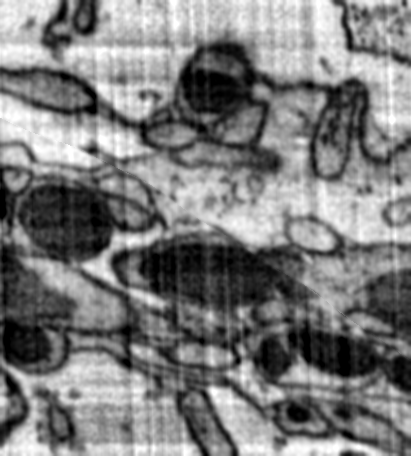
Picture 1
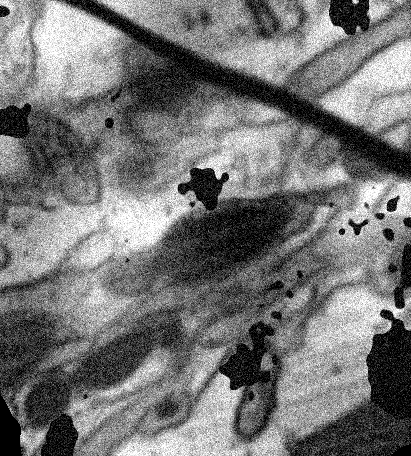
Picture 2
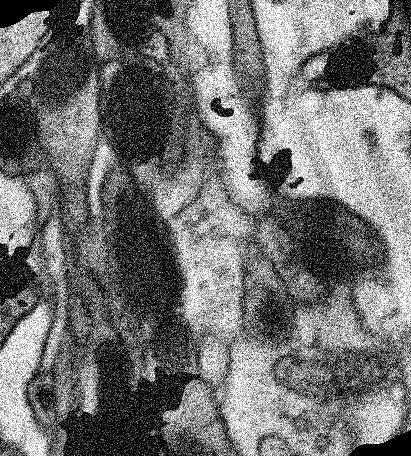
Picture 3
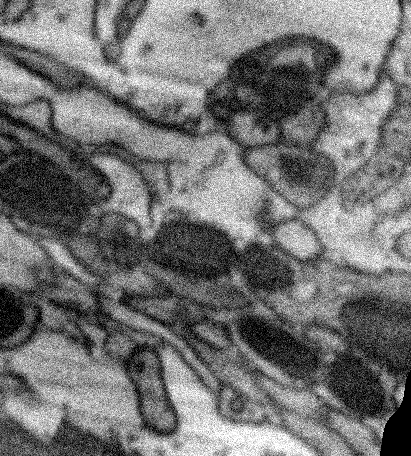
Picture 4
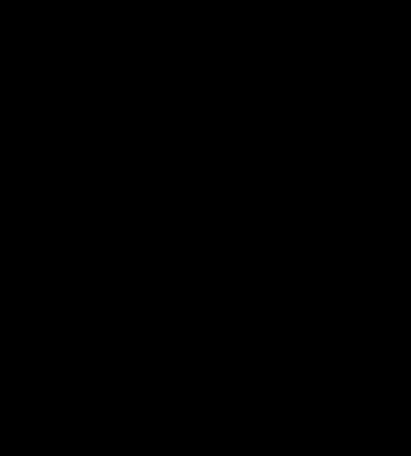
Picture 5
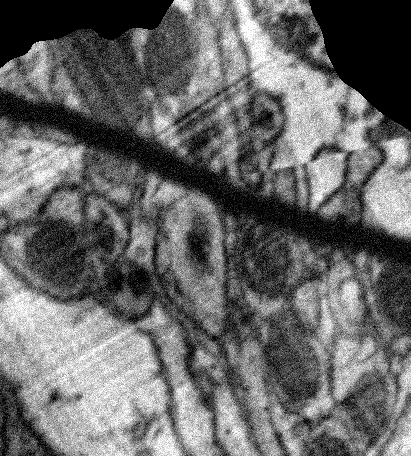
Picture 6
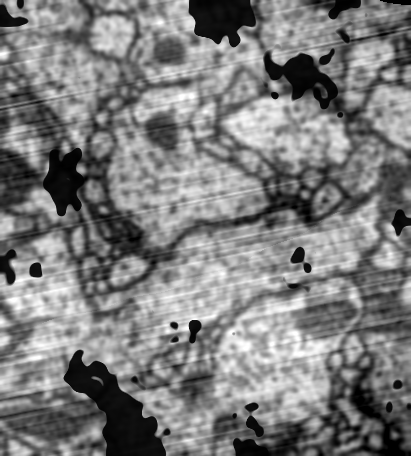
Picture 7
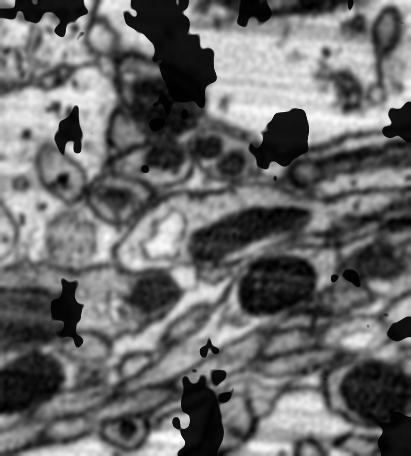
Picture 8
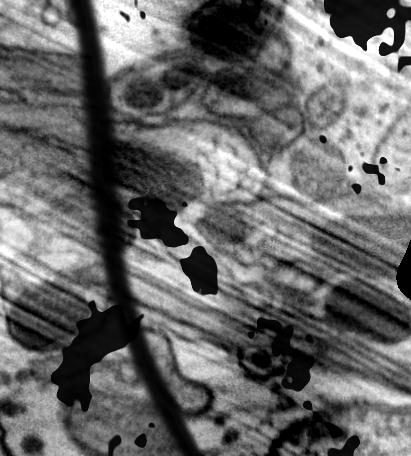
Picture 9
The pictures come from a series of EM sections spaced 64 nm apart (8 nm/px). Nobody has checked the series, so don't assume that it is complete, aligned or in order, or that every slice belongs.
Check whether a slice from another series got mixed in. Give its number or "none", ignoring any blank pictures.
7

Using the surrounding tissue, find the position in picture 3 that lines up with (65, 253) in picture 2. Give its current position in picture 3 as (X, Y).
(230, 392)

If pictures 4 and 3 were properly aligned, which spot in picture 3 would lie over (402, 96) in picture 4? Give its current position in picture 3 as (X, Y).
(391, 357)

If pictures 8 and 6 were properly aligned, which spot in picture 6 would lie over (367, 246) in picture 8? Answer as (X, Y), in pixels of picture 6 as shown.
(274, 364)

